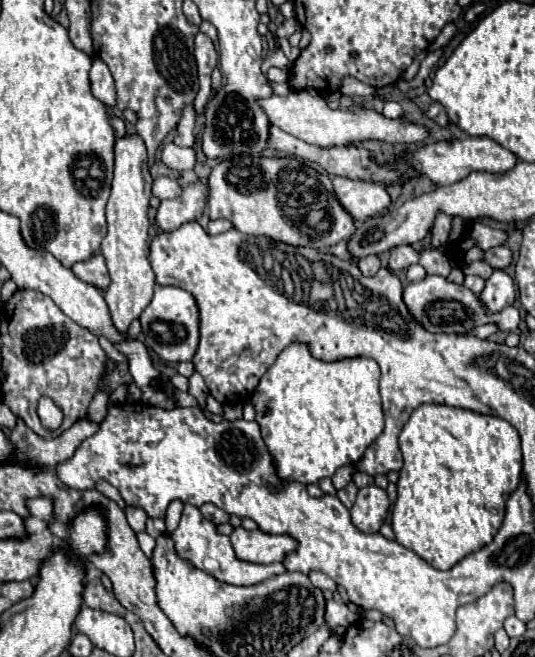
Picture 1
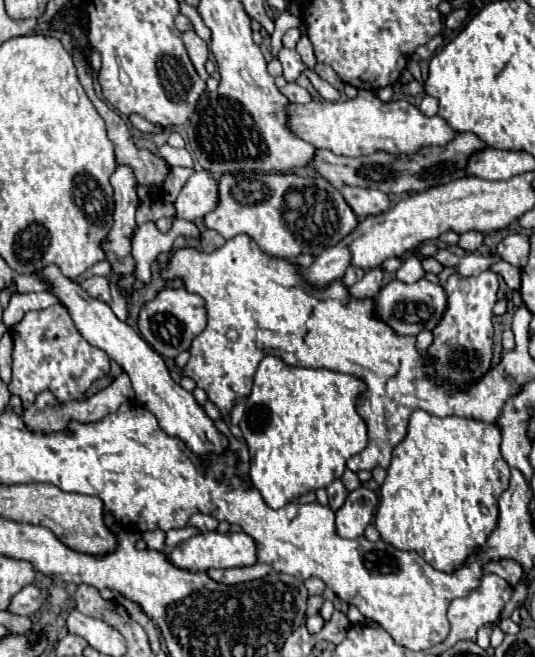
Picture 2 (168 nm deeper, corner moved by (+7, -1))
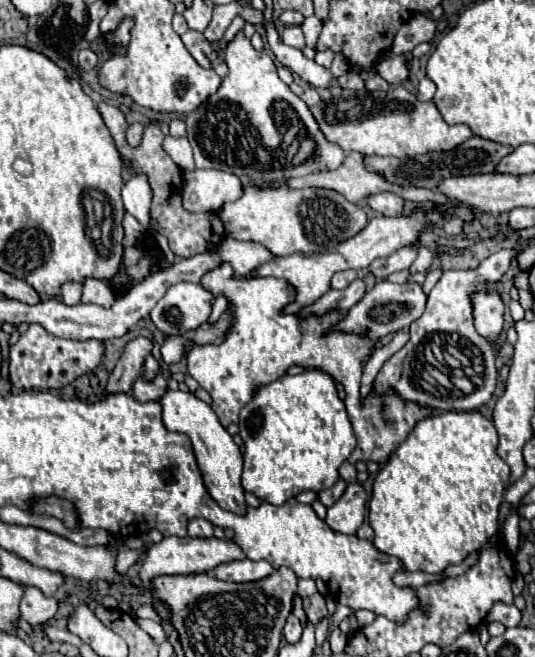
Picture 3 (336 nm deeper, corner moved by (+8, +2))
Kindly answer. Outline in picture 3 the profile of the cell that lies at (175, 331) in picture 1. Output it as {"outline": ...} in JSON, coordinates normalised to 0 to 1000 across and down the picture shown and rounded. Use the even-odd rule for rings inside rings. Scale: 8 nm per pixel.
{"outline":[[[325,432],[284,469],[280,487],[307,511],[336,511],[378,496],[396,475],[396,447],[374,432]]]}

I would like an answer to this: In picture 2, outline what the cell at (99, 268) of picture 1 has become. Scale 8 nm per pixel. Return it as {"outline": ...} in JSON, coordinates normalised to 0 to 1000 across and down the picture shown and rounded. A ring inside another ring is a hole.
{"outline":[[[166,422],[151,431],[151,437],[174,452],[174,455],[185,455],[185,458],[196,458],[196,461],[207,461],[207,446],[204,446],[204,428],[196,422]]]}

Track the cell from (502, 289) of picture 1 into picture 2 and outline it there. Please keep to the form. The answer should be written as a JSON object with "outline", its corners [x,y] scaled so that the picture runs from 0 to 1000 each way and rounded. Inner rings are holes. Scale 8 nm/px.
{"outline":[[[903,412],[892,422],[865,422],[847,416],[828,431],[836,449],[832,479],[824,492],[806,504],[809,522],[794,534],[813,562],[809,580],[817,586],[850,586],[858,595],[873,595],[877,586],[892,583],[914,562],[921,546],[921,464],[929,458],[933,419]]]}

